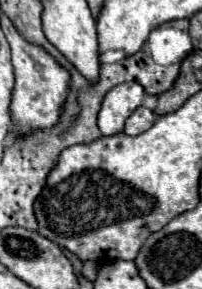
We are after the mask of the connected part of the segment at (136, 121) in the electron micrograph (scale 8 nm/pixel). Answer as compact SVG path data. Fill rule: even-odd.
M137 107L133 113L131 113L131 117L125 121L125 129L123 129L123 133L125 135L139 135L139 133L143 133L143 131L147 131L151 125L153 125L153 121L155 121L155 113L151 111L151 109L147 109L147 107Z

